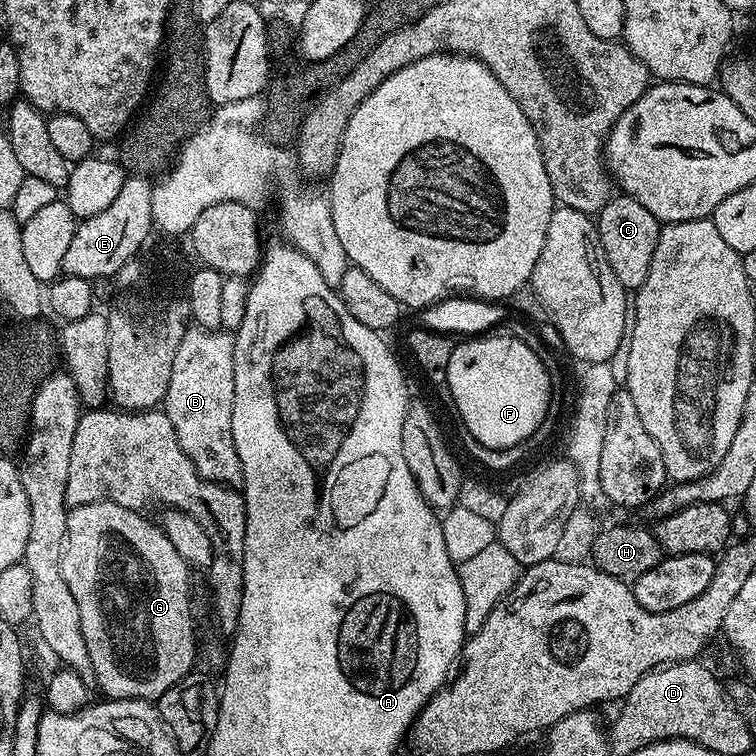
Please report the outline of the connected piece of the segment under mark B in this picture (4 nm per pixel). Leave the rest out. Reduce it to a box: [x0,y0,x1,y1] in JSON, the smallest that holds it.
[162,327,241,486]

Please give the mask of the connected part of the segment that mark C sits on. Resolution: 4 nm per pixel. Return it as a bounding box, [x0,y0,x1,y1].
[595,194,661,290]

